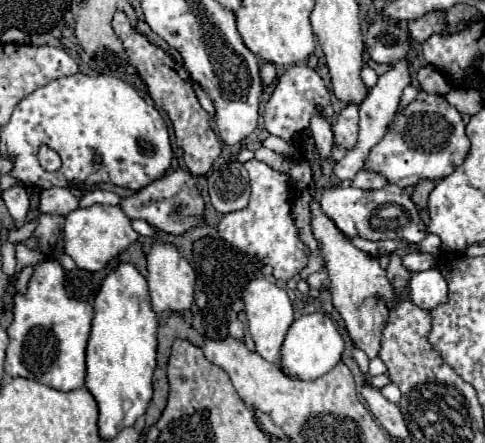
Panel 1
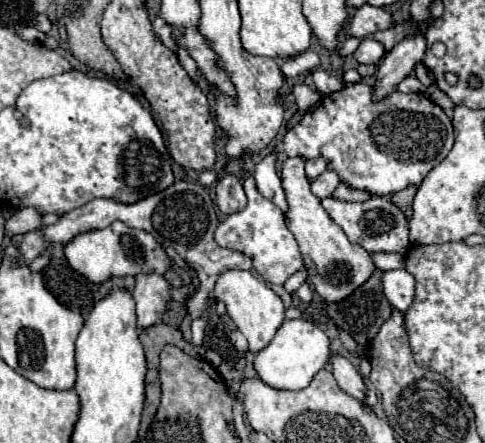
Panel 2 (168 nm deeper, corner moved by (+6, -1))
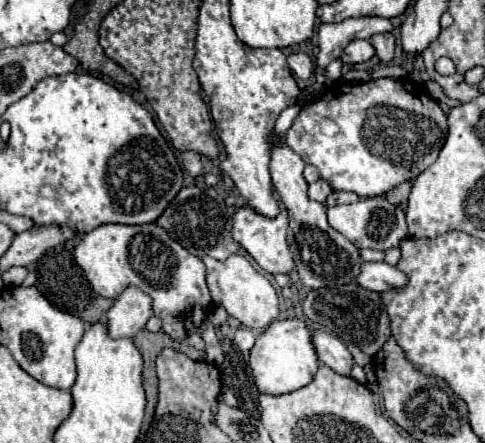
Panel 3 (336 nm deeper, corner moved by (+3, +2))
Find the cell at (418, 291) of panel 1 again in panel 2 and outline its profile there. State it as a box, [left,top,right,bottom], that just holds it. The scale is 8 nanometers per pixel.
[380,268,416,312]

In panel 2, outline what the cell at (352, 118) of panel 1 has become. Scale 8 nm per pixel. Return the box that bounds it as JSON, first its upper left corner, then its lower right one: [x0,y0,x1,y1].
[284,82,454,196]

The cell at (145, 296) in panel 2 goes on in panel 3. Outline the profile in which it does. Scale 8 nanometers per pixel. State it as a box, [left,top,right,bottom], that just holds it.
[105,287,153,339]

